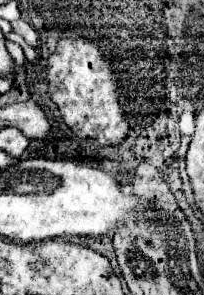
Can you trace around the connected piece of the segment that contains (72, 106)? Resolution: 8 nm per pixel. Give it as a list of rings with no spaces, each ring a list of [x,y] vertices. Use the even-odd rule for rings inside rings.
[[[64,30],[56,52],[48,58],[46,70],[50,100],[58,106],[66,126],[78,138],[96,140],[100,146],[118,146],[126,138],[130,126],[118,102],[118,78],[108,60],[102,60],[102,52],[98,52],[98,46],[92,40],[86,40],[72,30]]]

